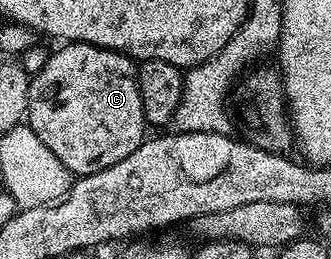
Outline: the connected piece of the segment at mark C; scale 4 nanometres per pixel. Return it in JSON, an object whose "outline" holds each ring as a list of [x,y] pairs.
{"outline":[[[82,41],[65,43],[60,46],[62,49],[50,52],[47,63],[43,67],[43,71],[32,74],[29,83],[29,112],[27,114],[27,123],[35,131],[35,135],[39,135],[41,142],[47,147],[47,151],[51,151],[55,155],[55,159],[59,159],[59,163],[63,163],[69,168],[70,174],[77,177],[86,177],[95,171],[103,171],[107,167],[111,167],[115,163],[119,163],[119,159],[127,159],[127,155],[139,148],[147,140],[147,122],[145,120],[145,111],[143,109],[143,99],[139,91],[139,83],[137,82],[138,66],[135,64],[134,58],[124,54],[117,53],[114,49],[104,49],[98,45],[88,45]]]}

